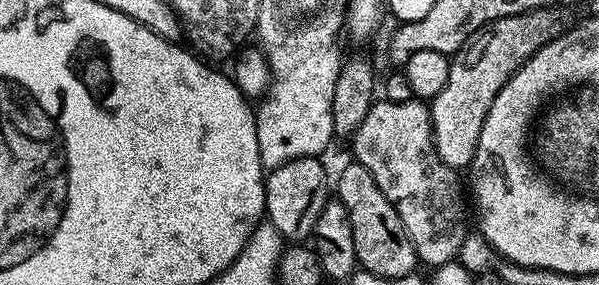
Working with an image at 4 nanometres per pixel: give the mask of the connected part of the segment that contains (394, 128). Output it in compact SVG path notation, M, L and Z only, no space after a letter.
M384 100L374 101L373 106L367 112L367 116L363 116L363 124L359 126L356 133L353 134L351 145L353 145L352 157L363 168L367 168L367 172L371 172L371 176L375 180L375 184L379 184L379 192L383 192L383 196L387 196L387 200L391 200L391 204L395 208L395 212L399 212L399 220L403 220L403 228L407 232L407 236L411 240L411 244L417 253L418 263L429 265L429 268L436 268L447 264L456 259L459 248L463 244L467 233L465 227L465 202L467 206L467 198L463 193L463 182L459 179L458 171L452 170L450 166L443 164L437 155L437 149L433 144L433 122L429 118L430 107L424 101L414 100L411 102L386 102Z

